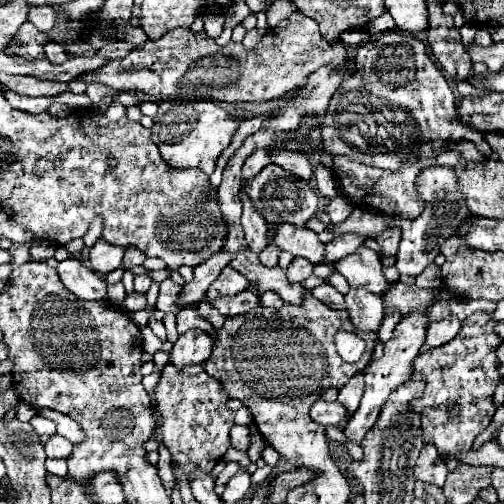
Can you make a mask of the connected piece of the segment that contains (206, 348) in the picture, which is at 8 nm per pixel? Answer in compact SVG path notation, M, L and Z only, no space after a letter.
M194 328L194 330L180 334L180 338L176 340L176 344L170 352L170 360L178 368L188 366L188 364L198 364L198 362L204 362L210 358L212 346L214 346L212 336L204 330Z

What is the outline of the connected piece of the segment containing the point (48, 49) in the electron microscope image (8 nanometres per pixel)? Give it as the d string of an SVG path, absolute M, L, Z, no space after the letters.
M54 40L48 42L44 46L44 52L46 52L46 58L50 64L64 64L68 60L68 54L60 42L54 42Z

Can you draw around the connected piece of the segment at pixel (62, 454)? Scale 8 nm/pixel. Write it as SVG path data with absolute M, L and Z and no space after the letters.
M60 434L52 436L50 442L46 444L46 454L48 454L48 458L68 458L70 452L72 452L70 442L68 442L64 436L60 436Z

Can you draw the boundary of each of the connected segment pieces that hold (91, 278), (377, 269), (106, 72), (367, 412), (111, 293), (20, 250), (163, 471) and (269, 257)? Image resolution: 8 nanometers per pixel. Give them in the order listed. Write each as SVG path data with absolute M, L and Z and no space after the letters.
M66 258L58 264L58 274L64 286L84 300L106 300L106 282L86 268L80 258Z
M360 246L360 250L356 250L356 254L350 254L348 258L338 260L334 264L334 268L348 280L348 284L352 288L364 286L378 296L382 296L390 288L390 284L382 276L380 256L366 246Z
M294 12L270 30L262 42L246 50L240 42L218 46L206 34L194 34L188 28L168 30L160 40L146 40L138 44L126 58L110 60L94 72L84 74L86 82L100 82L118 92L146 92L156 98L170 98L180 94L194 94L218 102L268 102L288 92L296 92L306 84L308 74L328 64L332 68L344 66L348 54L340 42L326 42L320 38L318 24Z
M416 310L412 312L410 316L402 318L398 322L398 326L394 328L394 334L392 338L384 344L384 356L380 360L372 360L366 368L364 368L364 378L366 378L366 390L364 390L364 396L362 396L362 402L358 406L358 410L354 412L354 416L348 420L346 428L342 430L344 436L348 438L348 442L354 442L354 444L360 444L362 438L366 436L366 432L374 426L378 414L380 414L380 408L384 406L384 402L388 400L388 394L392 390L396 390L396 386L400 386L400 382L406 382L408 376L412 374L412 362L414 358L418 356L422 344L424 344L424 336L426 336L426 312L428 310Z
M121 281L115 284L107 284L107 295L108 300L110 300L112 304L116 304L116 306L122 306L123 300L127 296Z
M14 242L14 246L10 246L10 256L12 256L12 268L16 268L16 266L22 266L26 260L28 260L28 250L30 250L30 246L28 244L16 244Z
M160 444L160 448L158 448L158 452L160 452L160 460L158 460L158 474L160 474L160 478L162 478L162 482L164 482L164 486L168 488L168 492L172 490L172 486L176 484L176 478L174 478L174 470L172 470L172 458L170 458L170 454L168 454L168 450Z
M268 244L264 248L264 252L260 254L260 262L264 262L264 266L276 266L278 264L278 254L280 254L280 250L274 244Z

